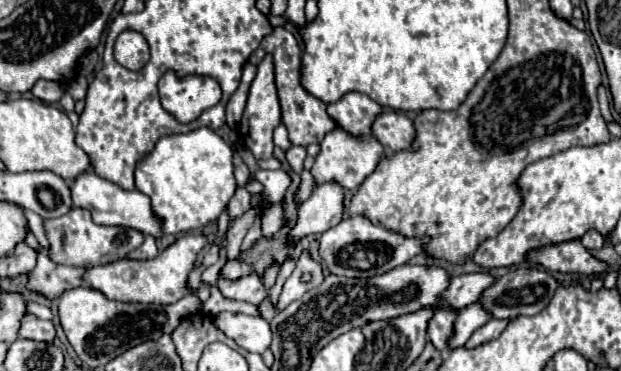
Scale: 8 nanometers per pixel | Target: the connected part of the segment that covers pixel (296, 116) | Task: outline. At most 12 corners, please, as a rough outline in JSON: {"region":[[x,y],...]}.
{"region":[[284,27],[248,61],[274,57],[282,123],[292,145],[320,143],[336,127],[300,83],[302,51]]}

